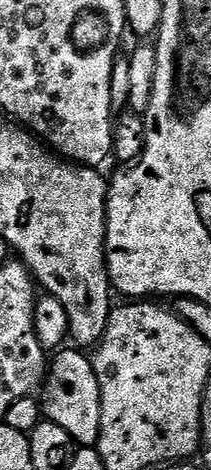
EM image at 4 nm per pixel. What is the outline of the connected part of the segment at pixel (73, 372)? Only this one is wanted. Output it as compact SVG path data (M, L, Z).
M66 347L51 358L42 392L40 404L43 416L47 420L68 431L71 440L83 448L91 448L97 444L102 400L100 399L99 380L96 379L93 360L83 350Z

